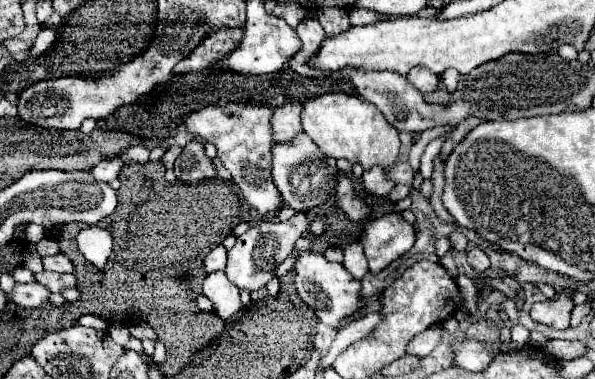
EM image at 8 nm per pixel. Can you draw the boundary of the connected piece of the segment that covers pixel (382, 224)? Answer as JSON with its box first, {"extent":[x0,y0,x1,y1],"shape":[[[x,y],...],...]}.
{"extent":[361,212,415,274],"shape":[[[397,212],[369,220],[363,226],[361,246],[365,250],[369,272],[379,274],[393,260],[411,250],[415,242],[415,228]]]}

